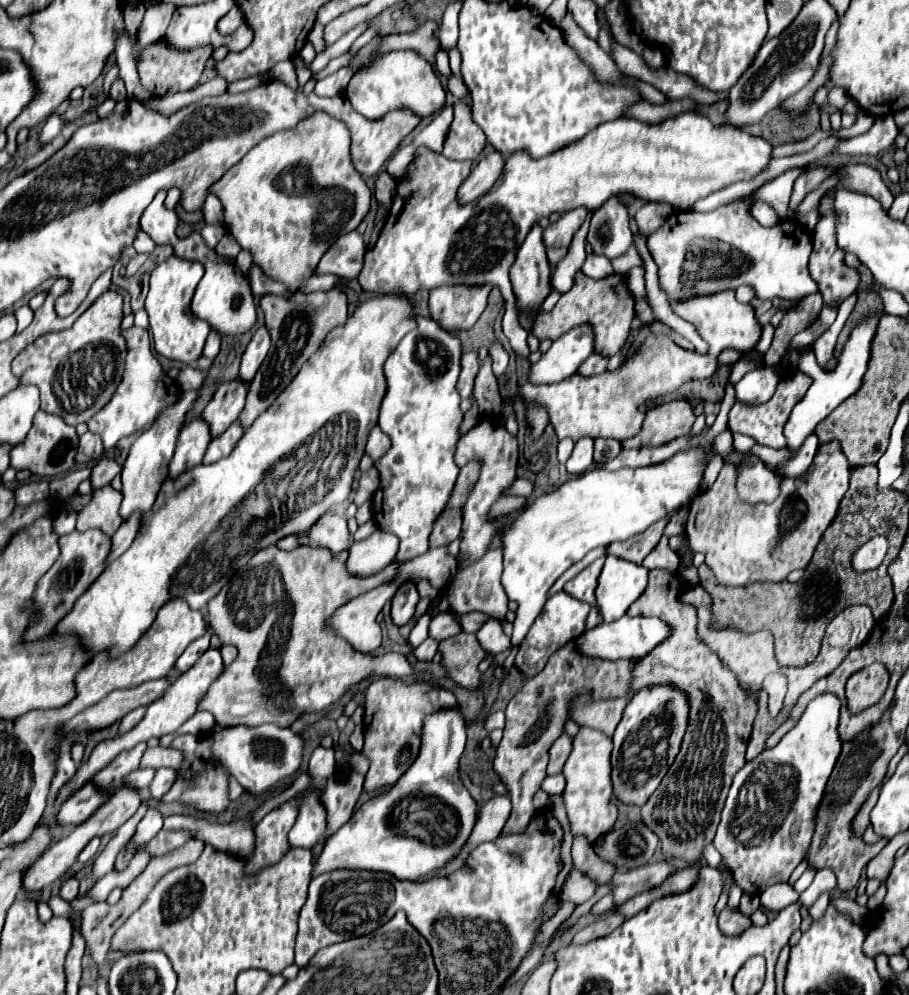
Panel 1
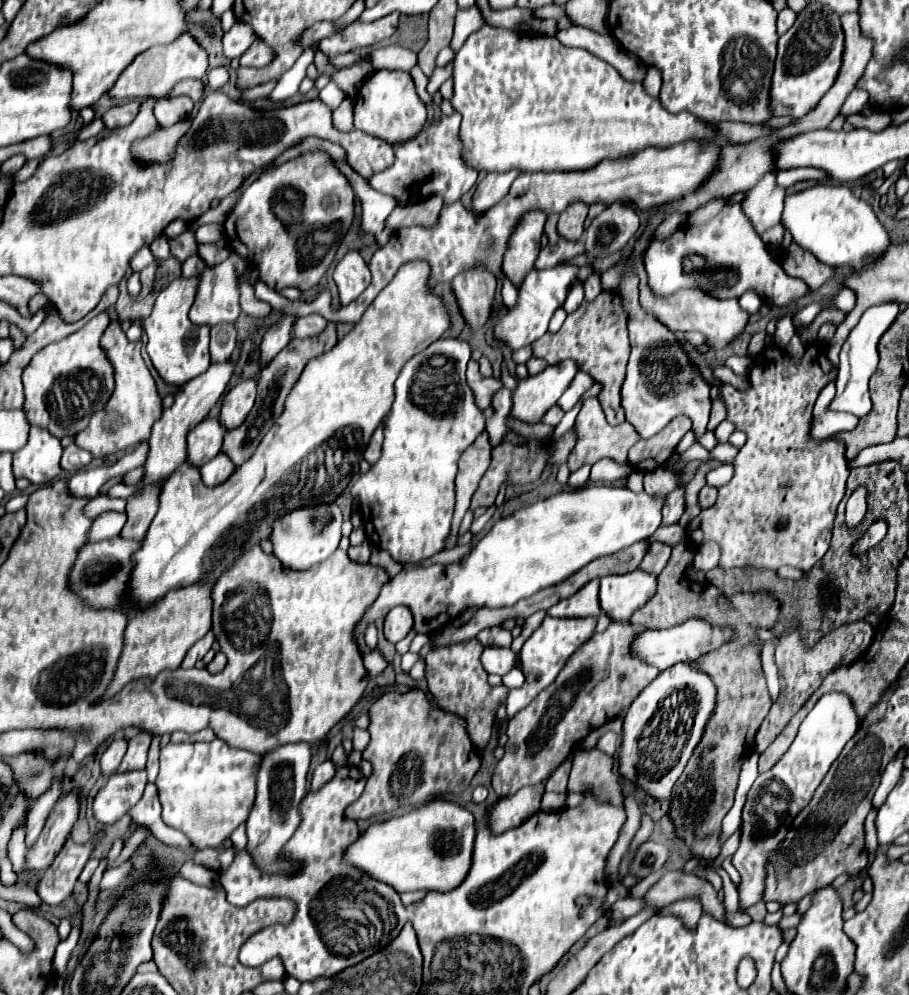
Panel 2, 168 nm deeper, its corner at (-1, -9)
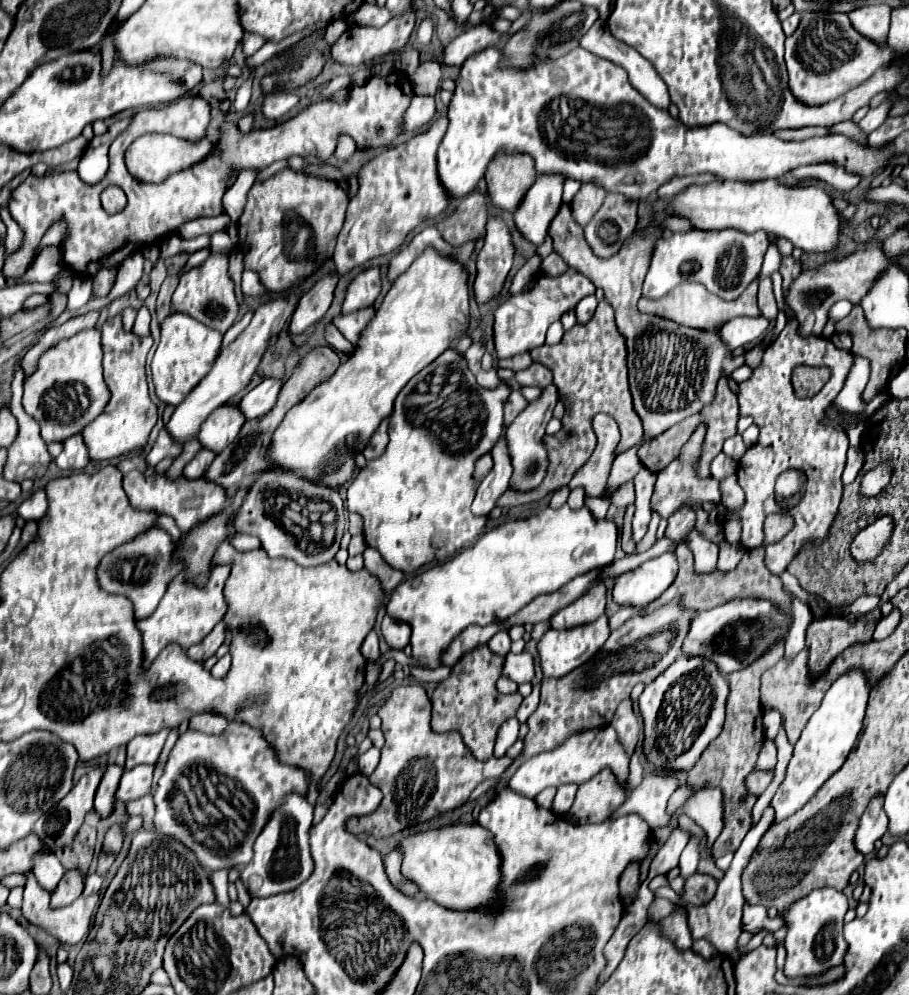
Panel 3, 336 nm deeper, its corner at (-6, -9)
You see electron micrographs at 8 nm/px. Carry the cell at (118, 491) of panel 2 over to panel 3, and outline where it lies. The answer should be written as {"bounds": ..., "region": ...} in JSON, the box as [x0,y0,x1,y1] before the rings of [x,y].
{"bounds":[123,471,231,541],"region":[[[131,471],[129,475],[123,477],[123,487],[133,507],[139,507],[139,511],[159,511],[159,515],[162,516],[156,519],[155,526],[165,529],[174,541],[181,537],[181,531],[189,531],[195,523],[215,515],[217,511],[225,509],[225,505],[231,503],[227,491],[223,487],[217,487],[217,483],[207,481],[205,477],[195,481],[189,481],[185,477],[179,477],[177,481],[167,481],[165,475],[155,475],[155,473],[145,475],[141,471]]]}

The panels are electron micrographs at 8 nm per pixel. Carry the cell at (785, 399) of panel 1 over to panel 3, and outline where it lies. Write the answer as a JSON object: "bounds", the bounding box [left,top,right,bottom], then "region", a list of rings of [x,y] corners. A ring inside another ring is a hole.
{"bounds":[735,321,851,575],"region":[[[789,321],[779,337],[765,349],[763,361],[753,375],[739,383],[739,415],[751,415],[755,425],[761,429],[759,441],[747,449],[739,461],[737,477],[745,491],[745,503],[735,511],[735,519],[741,525],[741,545],[745,549],[755,549],[763,543],[763,521],[771,513],[779,513],[781,507],[775,501],[775,479],[787,469],[799,469],[807,475],[807,491],[801,501],[787,513],[795,519],[791,533],[765,549],[765,565],[771,573],[779,575],[791,563],[791,559],[801,551],[803,545],[825,543],[831,523],[839,513],[839,503],[843,497],[841,473],[845,467],[845,457],[849,449],[847,433],[837,425],[823,425],[823,411],[833,403],[841,391],[845,377],[851,369],[851,351],[837,349],[825,337],[801,337],[797,335],[797,321]],[[797,365],[825,365],[831,369],[831,379],[827,385],[811,399],[799,399],[791,391],[791,373]]]}

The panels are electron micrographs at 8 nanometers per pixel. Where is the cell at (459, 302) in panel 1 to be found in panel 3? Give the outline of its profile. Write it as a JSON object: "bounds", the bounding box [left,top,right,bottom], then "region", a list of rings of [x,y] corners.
{"bounds":[473,217,515,305],"region":[[[491,217],[487,221],[485,245],[477,255],[477,277],[473,283],[477,305],[483,305],[499,295],[513,265],[513,253],[515,249],[511,245],[507,225],[501,219]]]}

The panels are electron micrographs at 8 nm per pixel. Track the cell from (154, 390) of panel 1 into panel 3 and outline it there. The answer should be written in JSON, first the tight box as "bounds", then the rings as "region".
{"bounds":[83,315,157,461],"region":[[[121,315],[109,317],[107,325],[103,325],[103,377],[111,391],[111,399],[101,415],[93,419],[83,429],[83,441],[87,443],[89,457],[93,461],[115,459],[123,453],[139,449],[147,443],[151,429],[157,423],[157,405],[149,397],[147,379],[145,379],[145,357],[153,345],[151,337],[137,337],[133,333],[123,331]]]}

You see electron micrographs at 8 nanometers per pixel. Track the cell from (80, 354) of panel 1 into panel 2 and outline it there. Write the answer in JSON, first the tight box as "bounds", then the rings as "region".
{"bounds":[22,313,114,439],"region":[[[100,313],[90,319],[80,331],[70,335],[70,339],[52,343],[50,347],[46,347],[46,351],[34,355],[30,367],[26,367],[22,375],[26,397],[24,411],[30,425],[46,427],[58,439],[66,435],[74,437],[88,425],[90,415],[94,415],[98,407],[106,405],[106,399],[110,399],[110,391],[114,391],[114,375],[98,343],[108,323],[108,315]]]}

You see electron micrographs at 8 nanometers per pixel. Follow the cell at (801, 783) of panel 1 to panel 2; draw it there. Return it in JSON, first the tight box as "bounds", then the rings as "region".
{"bounds":[732,691,860,909],"region":[[[830,691],[818,699],[814,709],[802,721],[798,735],[786,755],[766,773],[758,775],[754,781],[746,807],[742,811],[742,837],[740,847],[732,857],[732,865],[738,869],[742,877],[740,885],[740,905],[744,909],[762,901],[764,893],[764,865],[768,855],[778,847],[778,843],[786,837],[786,827],[790,827],[792,819],[806,807],[828,773],[834,759],[840,755],[844,745],[858,731],[860,719],[852,707],[852,701],[844,693]]]}

